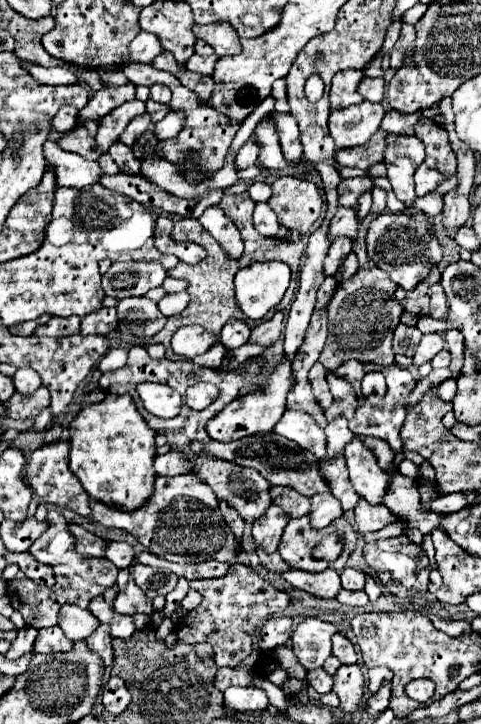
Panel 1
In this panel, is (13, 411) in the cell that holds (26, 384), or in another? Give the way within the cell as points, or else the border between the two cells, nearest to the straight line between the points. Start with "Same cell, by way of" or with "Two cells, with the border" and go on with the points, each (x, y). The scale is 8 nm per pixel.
Two cells, with the border (16, 392), (21, 393), (22, 395), (33, 395), (42, 386)

